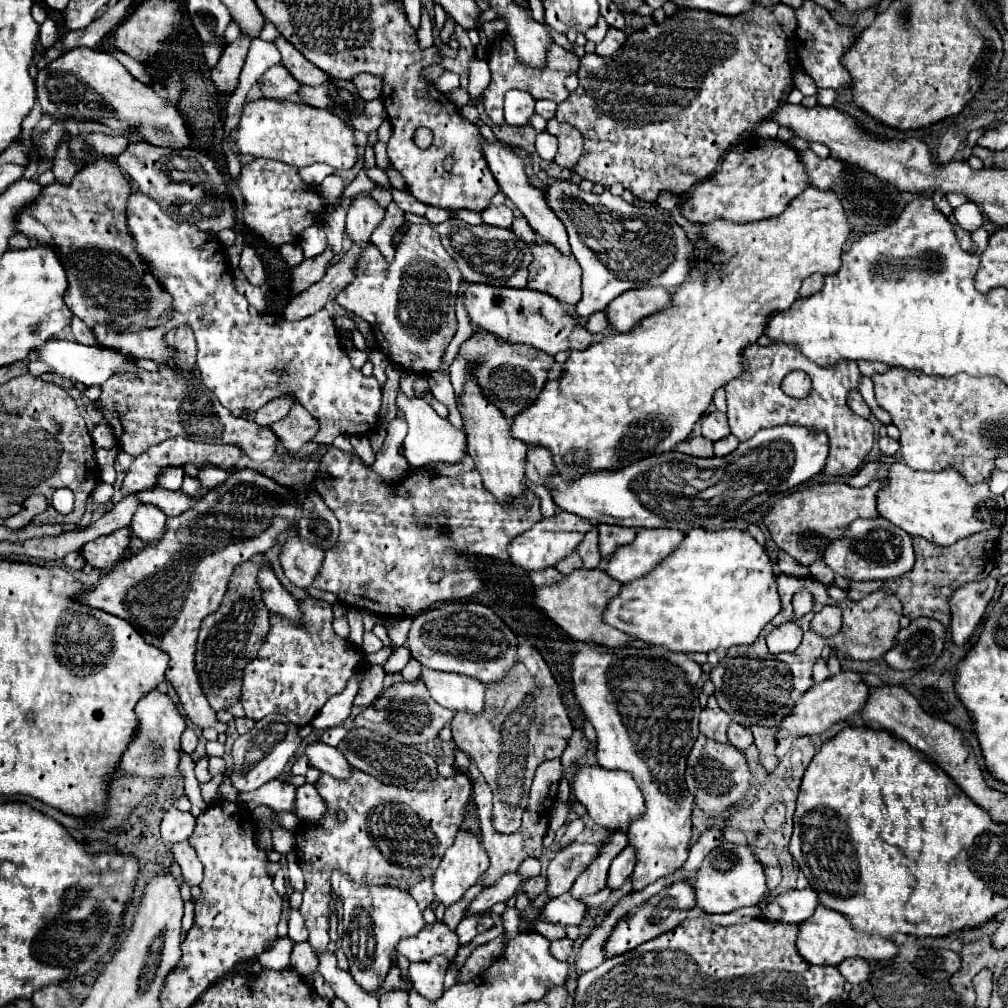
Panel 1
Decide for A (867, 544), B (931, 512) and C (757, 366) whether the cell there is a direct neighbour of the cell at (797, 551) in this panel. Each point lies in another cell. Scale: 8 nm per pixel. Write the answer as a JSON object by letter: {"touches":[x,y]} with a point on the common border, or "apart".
{"A":{"touches":[844,532]},"B":{"touches":[876,498]},"C":{"touches":[834,479]}}

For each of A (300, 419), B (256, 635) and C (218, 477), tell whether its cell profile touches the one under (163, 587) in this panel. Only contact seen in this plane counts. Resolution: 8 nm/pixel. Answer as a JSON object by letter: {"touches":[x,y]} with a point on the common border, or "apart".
{"A":"apart","B":{"touches":[199,631]},"C":{"touches":[217,485]}}

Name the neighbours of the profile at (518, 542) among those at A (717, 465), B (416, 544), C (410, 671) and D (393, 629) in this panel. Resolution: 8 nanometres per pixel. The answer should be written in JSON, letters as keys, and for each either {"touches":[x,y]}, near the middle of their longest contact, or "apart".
{"A":{"touches":[576,515]},"B":{"touches":[516,536]},"C":"apart","D":"apart"}

